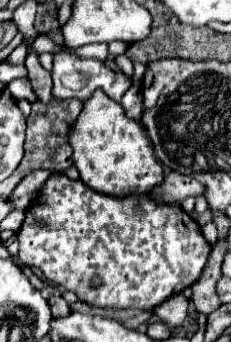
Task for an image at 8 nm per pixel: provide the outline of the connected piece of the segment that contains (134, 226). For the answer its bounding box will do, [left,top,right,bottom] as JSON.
[17,173,211,309]

